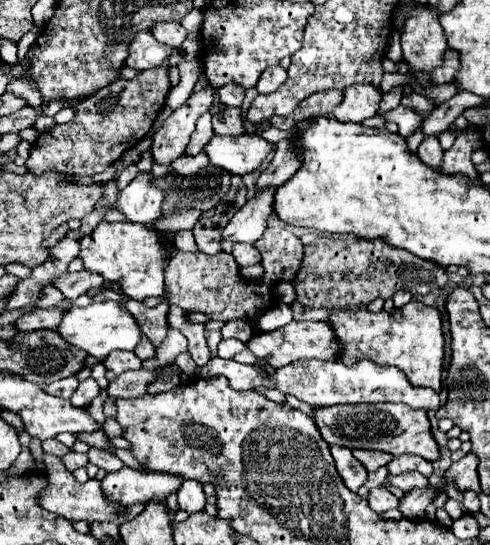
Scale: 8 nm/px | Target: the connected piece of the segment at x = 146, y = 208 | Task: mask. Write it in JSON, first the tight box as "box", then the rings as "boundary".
{"box":[117,173,163,225],"boundary":[[[139,173],[117,199],[117,211],[121,211],[127,221],[153,225],[163,217],[161,211],[163,191],[153,185],[151,173]]]}

